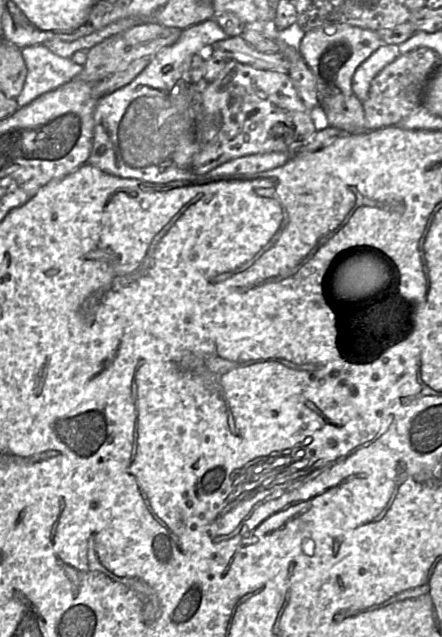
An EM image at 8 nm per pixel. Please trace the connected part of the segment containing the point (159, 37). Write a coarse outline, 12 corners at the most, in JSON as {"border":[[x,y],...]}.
{"border":[[134,26],[88,50],[72,80],[95,83],[176,43],[183,30]]}

